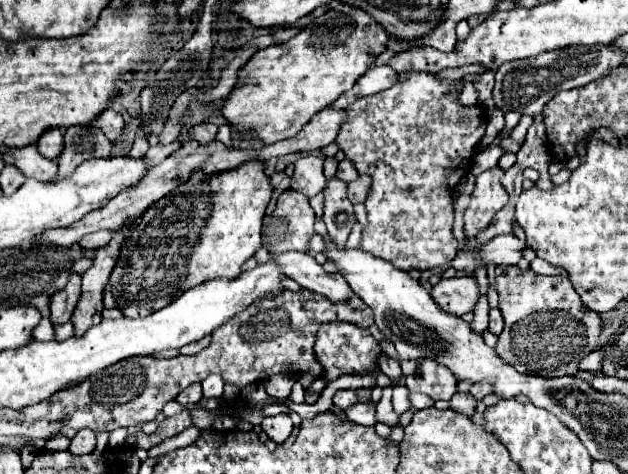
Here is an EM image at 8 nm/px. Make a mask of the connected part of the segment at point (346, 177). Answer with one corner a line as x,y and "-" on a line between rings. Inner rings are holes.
344,159
344,161
338,163
336,177
338,177
340,181
344,181
344,183
350,183
350,181
354,181
358,175
356,175
356,169
352,167
352,163
346,163
346,159

